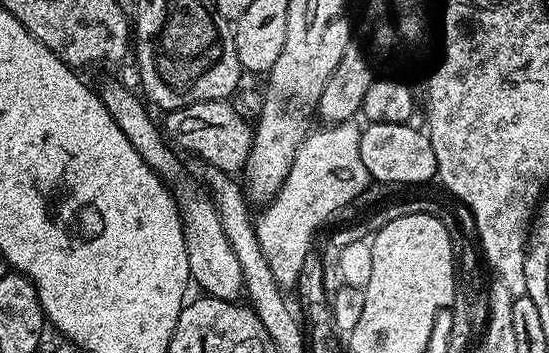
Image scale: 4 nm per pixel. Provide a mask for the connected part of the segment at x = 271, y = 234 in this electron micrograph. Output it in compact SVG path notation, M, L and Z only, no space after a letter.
M353 120L345 121L339 125L326 125L325 127L318 127L322 129L315 128L313 132L307 136L305 143L303 143L303 145L300 147L300 151L292 163L292 171L288 171L288 179L284 179L284 187L282 187L276 196L273 197L270 202L268 202L265 208L263 208L266 210L264 210L259 217L256 217L256 220L254 221L254 230L260 239L260 247L264 251L264 255L268 261L268 267L272 269L272 275L274 276L279 288L281 288L283 291L293 290L295 286L297 286L298 276L300 275L300 267L304 263L304 255L308 255L312 251L313 245L310 244L312 244L314 241L314 232L316 232L317 229L320 228L321 225L333 215L333 213L338 213L342 208L345 207L345 205L352 204L353 201L365 191L366 184L371 184L372 178L370 172L368 171L368 167L364 167L364 163L360 159L360 139L362 138L363 126L358 124L359 122L357 120Z

